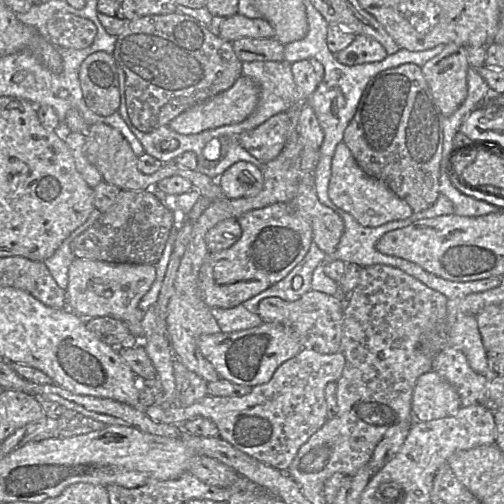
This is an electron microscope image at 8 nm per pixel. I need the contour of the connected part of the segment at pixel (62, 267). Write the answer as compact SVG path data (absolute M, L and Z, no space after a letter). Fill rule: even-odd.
M94 208L88 219L62 242L50 258L43 261L61 289L67 289L69 267L75 259L71 250L73 240L91 227L100 218L101 214L99 210Z

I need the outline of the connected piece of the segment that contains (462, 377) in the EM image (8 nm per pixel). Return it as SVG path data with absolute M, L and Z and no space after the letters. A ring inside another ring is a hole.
M446 345L434 356L432 371L456 389L462 407L486 405L486 379L470 367L467 357L461 351Z

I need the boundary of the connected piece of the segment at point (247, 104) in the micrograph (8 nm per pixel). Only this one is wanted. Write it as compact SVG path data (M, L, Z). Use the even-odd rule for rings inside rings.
M242 75L228 90L184 111L170 121L168 127L179 134L189 135L242 122L254 112L259 96L260 89L257 83L251 78Z

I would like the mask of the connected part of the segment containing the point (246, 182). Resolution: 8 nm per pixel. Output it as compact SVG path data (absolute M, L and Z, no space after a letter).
M249 162L231 165L218 179L224 196L228 199L256 196L263 188L261 169Z

